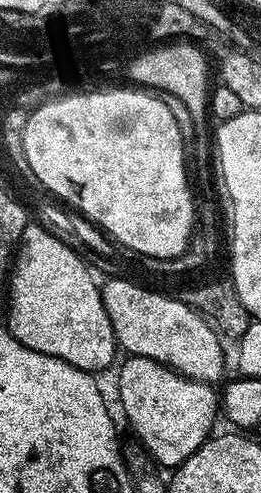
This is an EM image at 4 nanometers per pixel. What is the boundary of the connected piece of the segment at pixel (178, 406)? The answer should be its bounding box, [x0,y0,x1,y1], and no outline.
[117,355,219,467]

